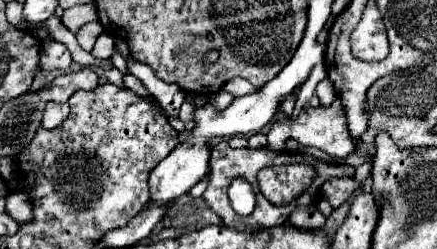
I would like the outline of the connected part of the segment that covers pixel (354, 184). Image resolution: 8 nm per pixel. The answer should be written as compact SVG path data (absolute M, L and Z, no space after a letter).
M334 177L334 179L330 179L330 183L324 183L322 185L322 195L328 199L328 203L336 209L336 207L340 207L344 201L348 201L348 199L352 199L354 195L356 195L356 191L358 191L358 187L360 187L362 183L360 181L356 181L354 177Z

